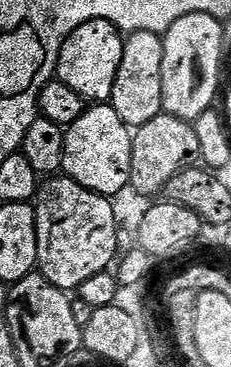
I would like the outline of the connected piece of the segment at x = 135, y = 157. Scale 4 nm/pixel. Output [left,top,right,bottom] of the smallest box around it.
[129,113,200,194]

